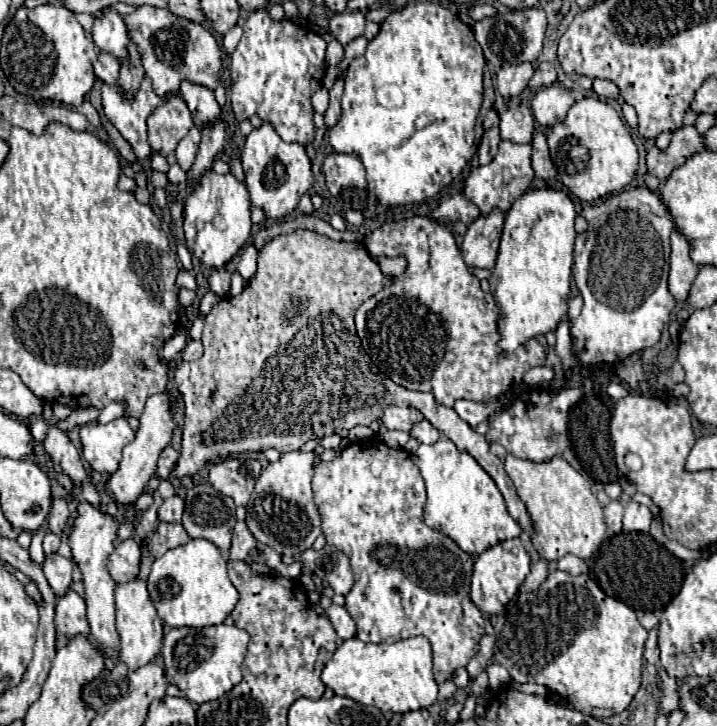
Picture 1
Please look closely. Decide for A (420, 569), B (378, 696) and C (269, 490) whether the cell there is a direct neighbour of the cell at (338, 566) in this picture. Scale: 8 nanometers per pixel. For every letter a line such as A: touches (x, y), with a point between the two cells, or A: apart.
A: touches (349, 562)
B: apart
C: touches (303, 551)

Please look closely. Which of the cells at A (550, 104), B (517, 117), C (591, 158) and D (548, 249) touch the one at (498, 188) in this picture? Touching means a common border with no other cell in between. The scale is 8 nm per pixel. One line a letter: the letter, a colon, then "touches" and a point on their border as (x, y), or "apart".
A: apart
B: touches (515, 142)
C: apart
D: touches (516, 199)

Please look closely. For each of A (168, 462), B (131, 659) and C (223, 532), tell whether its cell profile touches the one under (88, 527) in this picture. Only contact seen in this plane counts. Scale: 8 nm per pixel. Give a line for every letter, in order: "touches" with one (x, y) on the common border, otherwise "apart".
A: apart
B: touches (115, 622)
C: apart

